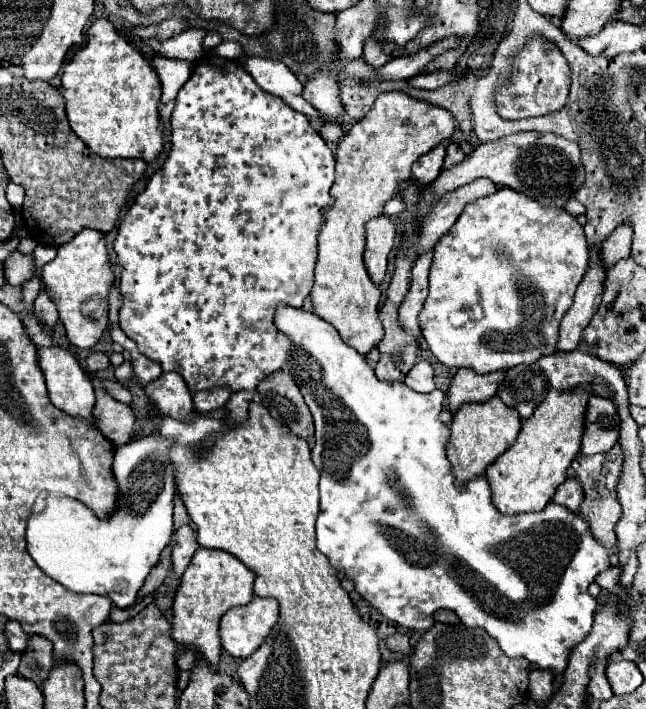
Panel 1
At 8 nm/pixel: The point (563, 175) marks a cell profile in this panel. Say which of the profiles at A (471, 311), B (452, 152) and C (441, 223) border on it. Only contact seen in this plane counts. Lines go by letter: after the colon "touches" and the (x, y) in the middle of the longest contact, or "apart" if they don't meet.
A: touches (530, 196)
B: touches (455, 164)
C: touches (457, 188)

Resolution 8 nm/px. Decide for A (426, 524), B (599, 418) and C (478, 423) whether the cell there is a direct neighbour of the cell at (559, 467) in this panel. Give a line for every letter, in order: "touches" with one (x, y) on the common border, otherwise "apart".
A: touches (508, 514)
B: touches (583, 423)
C: touches (505, 449)

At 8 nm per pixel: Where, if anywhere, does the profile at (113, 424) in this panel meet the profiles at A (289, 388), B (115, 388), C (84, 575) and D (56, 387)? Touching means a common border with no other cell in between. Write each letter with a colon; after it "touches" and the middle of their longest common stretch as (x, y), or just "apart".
A: apart
B: touches (112, 396)
C: touches (123, 444)
D: touches (94, 397)

